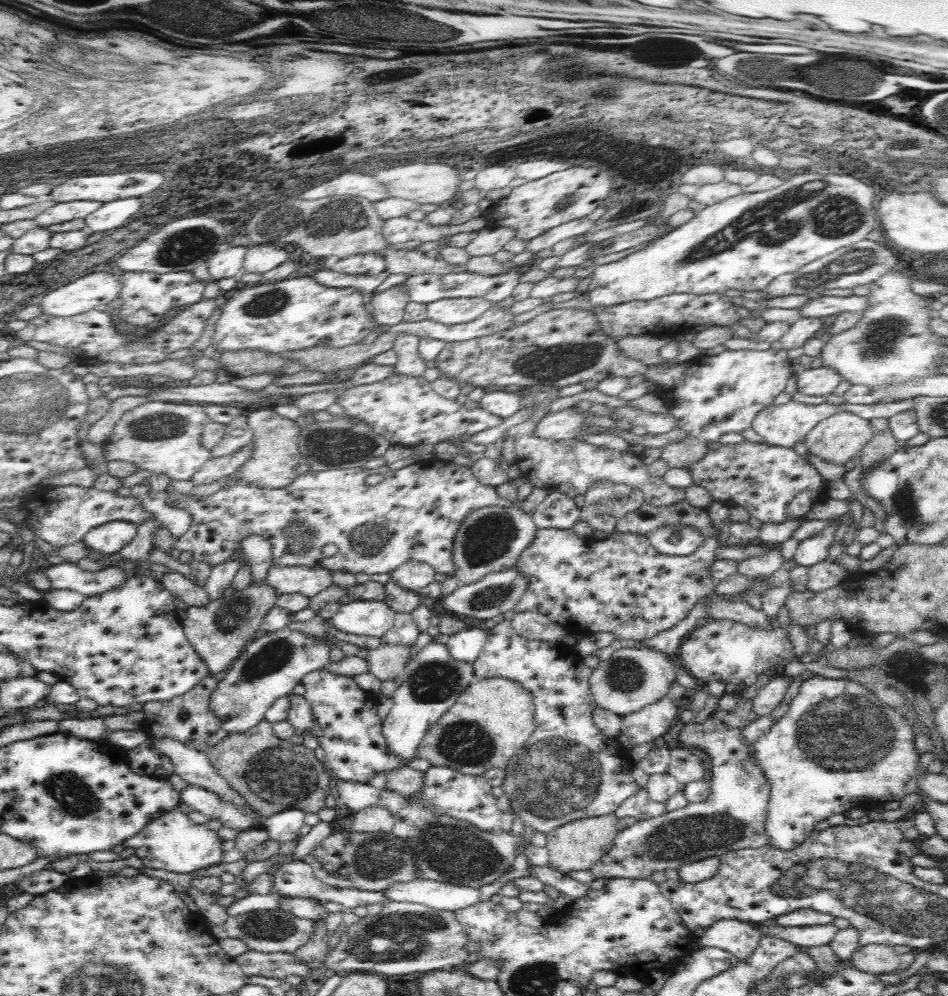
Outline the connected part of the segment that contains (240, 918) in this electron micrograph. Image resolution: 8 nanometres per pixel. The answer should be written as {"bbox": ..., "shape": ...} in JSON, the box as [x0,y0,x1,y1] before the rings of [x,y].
{"bbox":[208,908,315,954],"shape":[[[278,908],[229,916],[222,926],[209,926],[208,930],[213,933],[216,939],[238,938],[238,940],[246,942],[246,946],[250,950],[255,950],[256,952],[266,952],[268,954],[270,952],[283,952],[290,954],[309,941],[315,931],[315,923],[308,919],[294,916],[292,913],[281,911]]]}

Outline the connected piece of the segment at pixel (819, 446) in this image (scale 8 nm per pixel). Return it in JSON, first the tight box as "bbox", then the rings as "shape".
{"bbox":[804,411,872,466],"shape":[[[838,411],[824,419],[806,435],[804,445],[809,454],[830,464],[844,466],[872,440],[869,420],[849,411]]]}

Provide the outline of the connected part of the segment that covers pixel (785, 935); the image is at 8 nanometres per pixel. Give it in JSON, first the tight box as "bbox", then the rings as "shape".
{"bbox":[758,923,839,948],"shape":[[[833,923],[801,927],[758,926],[758,929],[763,937],[777,936],[791,942],[794,946],[804,948],[828,945],[839,931]]]}

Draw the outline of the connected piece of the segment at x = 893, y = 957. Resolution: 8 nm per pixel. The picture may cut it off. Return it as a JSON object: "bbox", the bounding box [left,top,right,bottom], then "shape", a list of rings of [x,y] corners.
{"bbox":[850,945,900,974],"shape":[[[866,945],[854,951],[850,956],[850,966],[866,974],[894,973],[900,964],[899,954],[888,945]]]}

